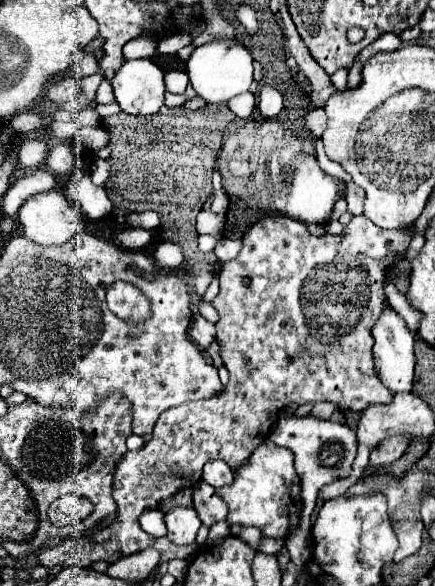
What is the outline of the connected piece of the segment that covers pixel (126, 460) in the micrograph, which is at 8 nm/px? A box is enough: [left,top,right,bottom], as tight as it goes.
[38,216,414,568]

